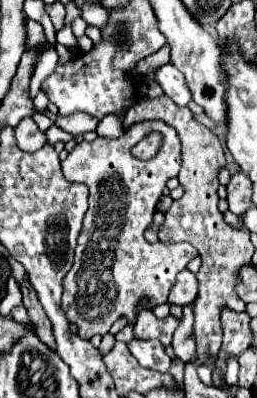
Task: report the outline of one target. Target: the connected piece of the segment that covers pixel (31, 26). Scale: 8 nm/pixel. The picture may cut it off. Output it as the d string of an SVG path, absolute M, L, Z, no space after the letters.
M27 19L27 33L29 33L29 37L27 37L27 45L35 47L35 49L41 49L41 47L43 47L43 41L45 41L43 27L41 27L39 23Z

